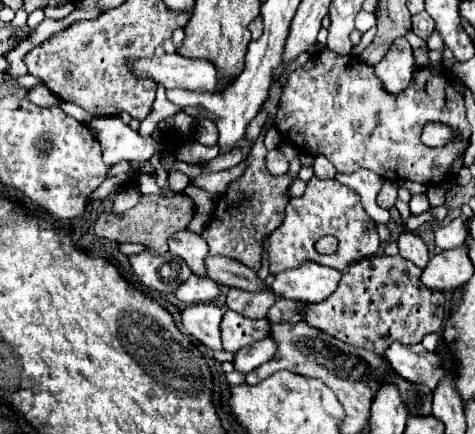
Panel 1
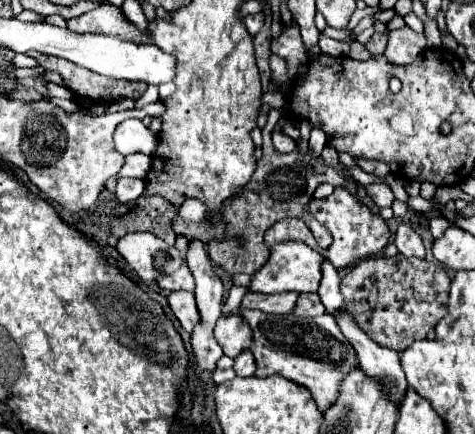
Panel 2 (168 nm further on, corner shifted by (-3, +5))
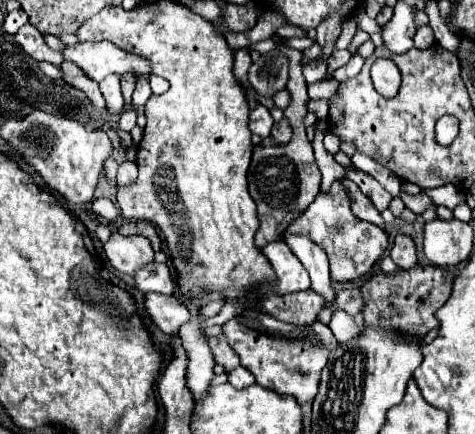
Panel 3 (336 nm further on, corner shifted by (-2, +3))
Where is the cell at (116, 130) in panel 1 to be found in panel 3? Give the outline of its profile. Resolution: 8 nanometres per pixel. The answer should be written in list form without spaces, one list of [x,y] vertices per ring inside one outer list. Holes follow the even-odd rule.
[[[126,109],[126,111],[120,115],[120,121],[118,121],[118,125],[120,125],[120,131],[126,131],[126,133],[130,133],[130,131],[136,127],[136,111],[132,111],[132,109]]]

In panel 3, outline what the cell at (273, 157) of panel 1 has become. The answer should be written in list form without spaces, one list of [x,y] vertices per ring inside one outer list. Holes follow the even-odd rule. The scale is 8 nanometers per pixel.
[[[286,119],[282,121],[276,121],[274,127],[272,127],[272,139],[278,143],[278,145],[284,145],[286,141],[290,141],[292,137],[292,129],[290,129],[290,123]]]

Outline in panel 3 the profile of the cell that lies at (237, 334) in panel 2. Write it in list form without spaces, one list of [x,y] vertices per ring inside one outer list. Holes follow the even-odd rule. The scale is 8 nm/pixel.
[[[218,335],[218,337],[210,337],[210,349],[214,353],[214,359],[216,363],[224,365],[226,371],[232,371],[240,365],[240,357],[238,353],[230,347],[226,335]]]

